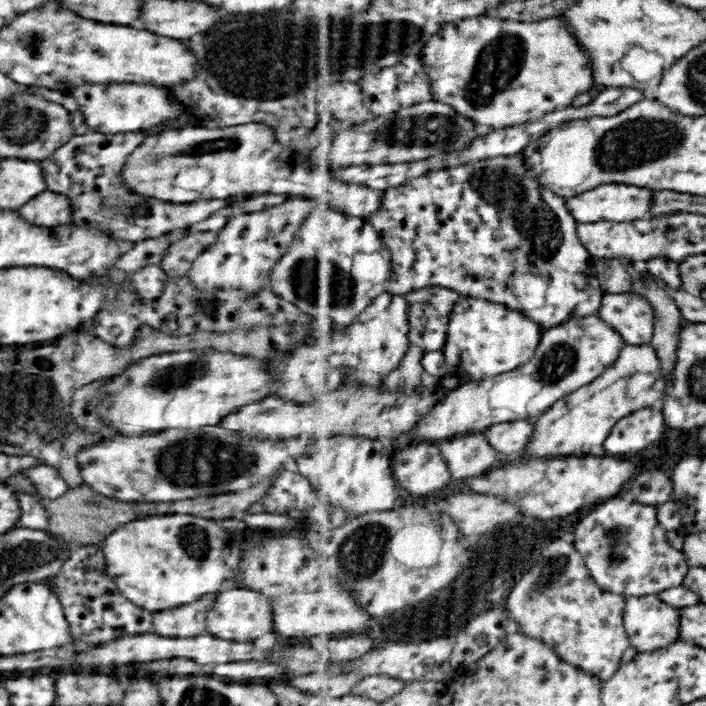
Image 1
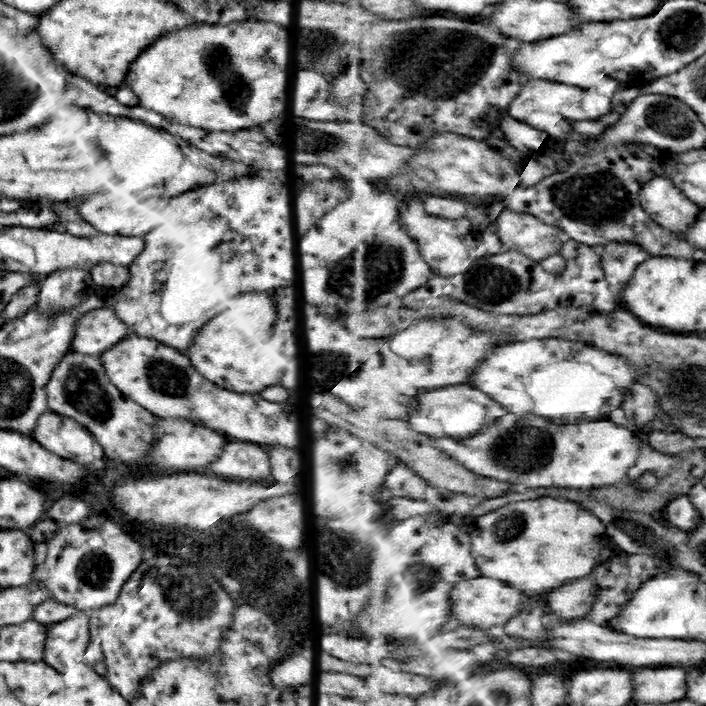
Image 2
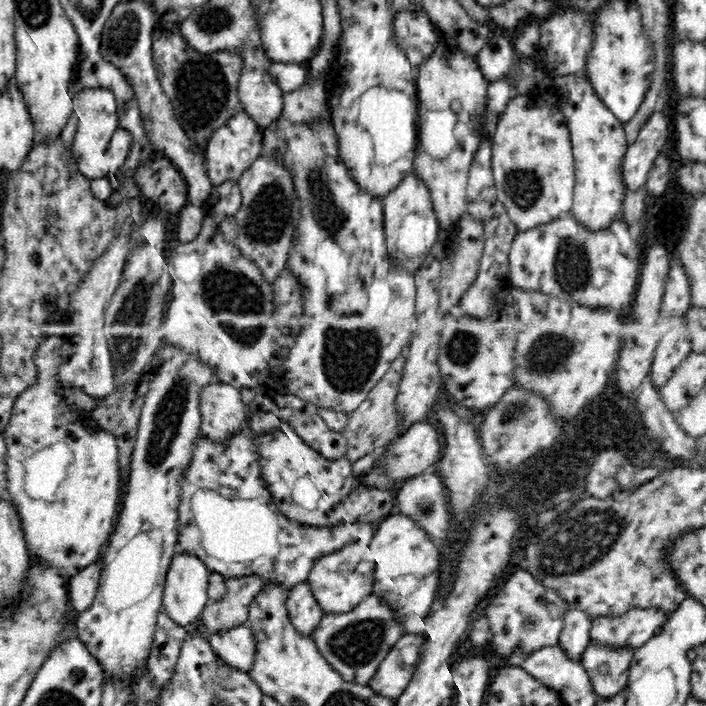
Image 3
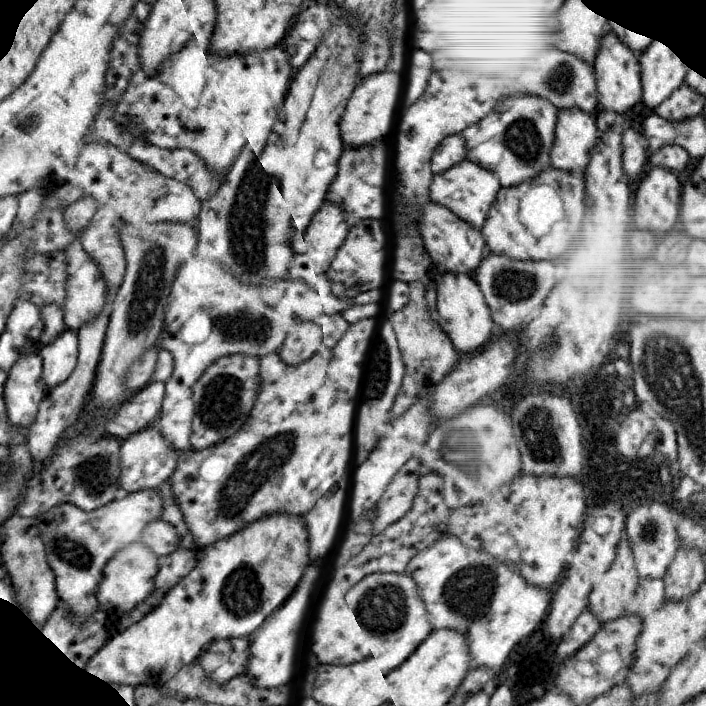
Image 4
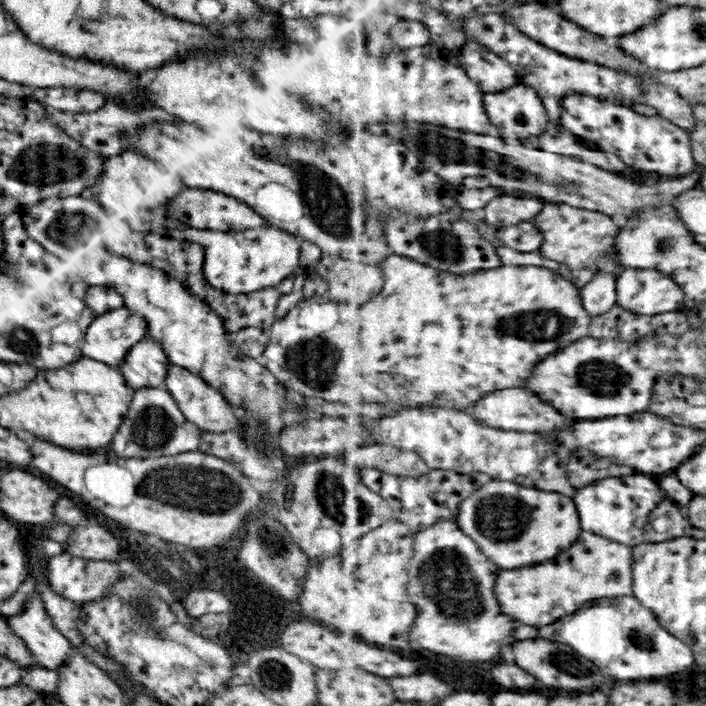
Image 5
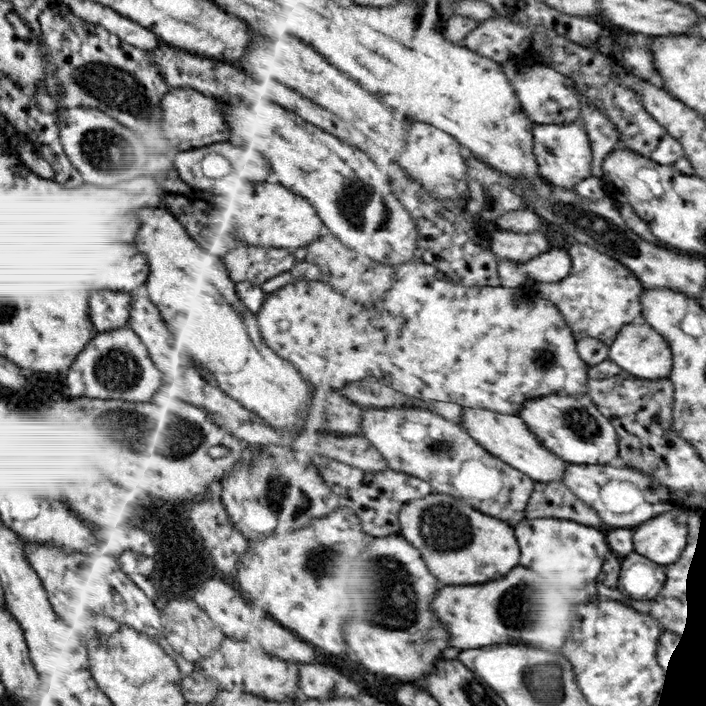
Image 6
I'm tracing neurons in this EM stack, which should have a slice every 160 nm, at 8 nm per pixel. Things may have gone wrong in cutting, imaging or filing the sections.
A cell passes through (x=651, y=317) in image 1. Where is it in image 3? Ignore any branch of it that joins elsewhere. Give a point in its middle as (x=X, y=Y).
(x=303, y=608)

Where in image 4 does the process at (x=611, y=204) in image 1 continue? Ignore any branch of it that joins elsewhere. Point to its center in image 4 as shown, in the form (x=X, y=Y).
(x=376, y=108)

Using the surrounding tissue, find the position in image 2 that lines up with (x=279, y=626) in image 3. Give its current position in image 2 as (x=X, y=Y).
(x=96, y=310)

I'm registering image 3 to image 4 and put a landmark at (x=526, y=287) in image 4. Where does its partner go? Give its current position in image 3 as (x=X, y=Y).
(x=433, y=522)

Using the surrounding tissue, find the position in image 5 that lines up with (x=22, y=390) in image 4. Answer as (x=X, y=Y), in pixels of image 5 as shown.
(x=563, y=98)

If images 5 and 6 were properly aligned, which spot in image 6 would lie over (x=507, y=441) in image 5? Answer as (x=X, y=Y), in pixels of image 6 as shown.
(x=464, y=460)

